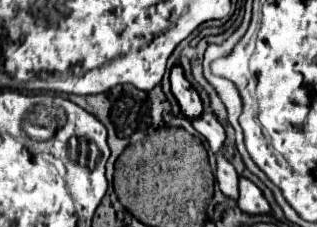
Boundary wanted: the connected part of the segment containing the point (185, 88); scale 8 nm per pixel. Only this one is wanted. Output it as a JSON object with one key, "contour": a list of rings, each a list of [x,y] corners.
{"contour":[[[174,65],[172,73],[170,73],[170,85],[172,85],[172,93],[178,99],[182,113],[188,119],[194,119],[198,115],[202,115],[202,101],[198,91],[188,83],[182,65]]]}

